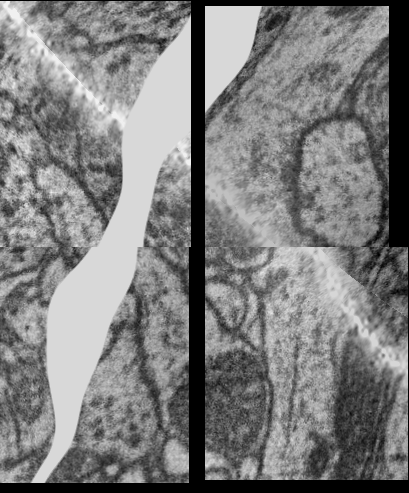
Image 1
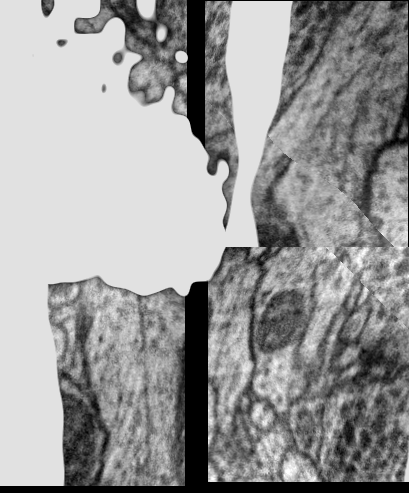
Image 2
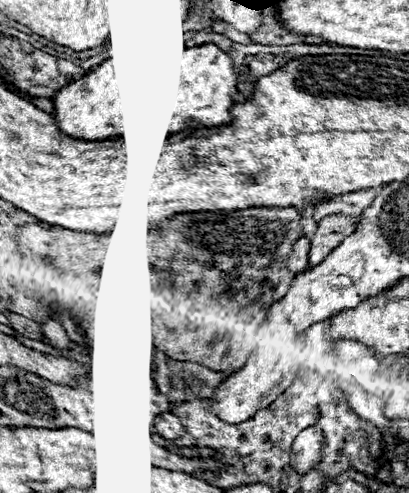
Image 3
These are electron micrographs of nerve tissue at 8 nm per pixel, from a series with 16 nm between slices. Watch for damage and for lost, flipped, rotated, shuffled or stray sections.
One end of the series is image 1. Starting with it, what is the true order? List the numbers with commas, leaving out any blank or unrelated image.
1, 3, 2

